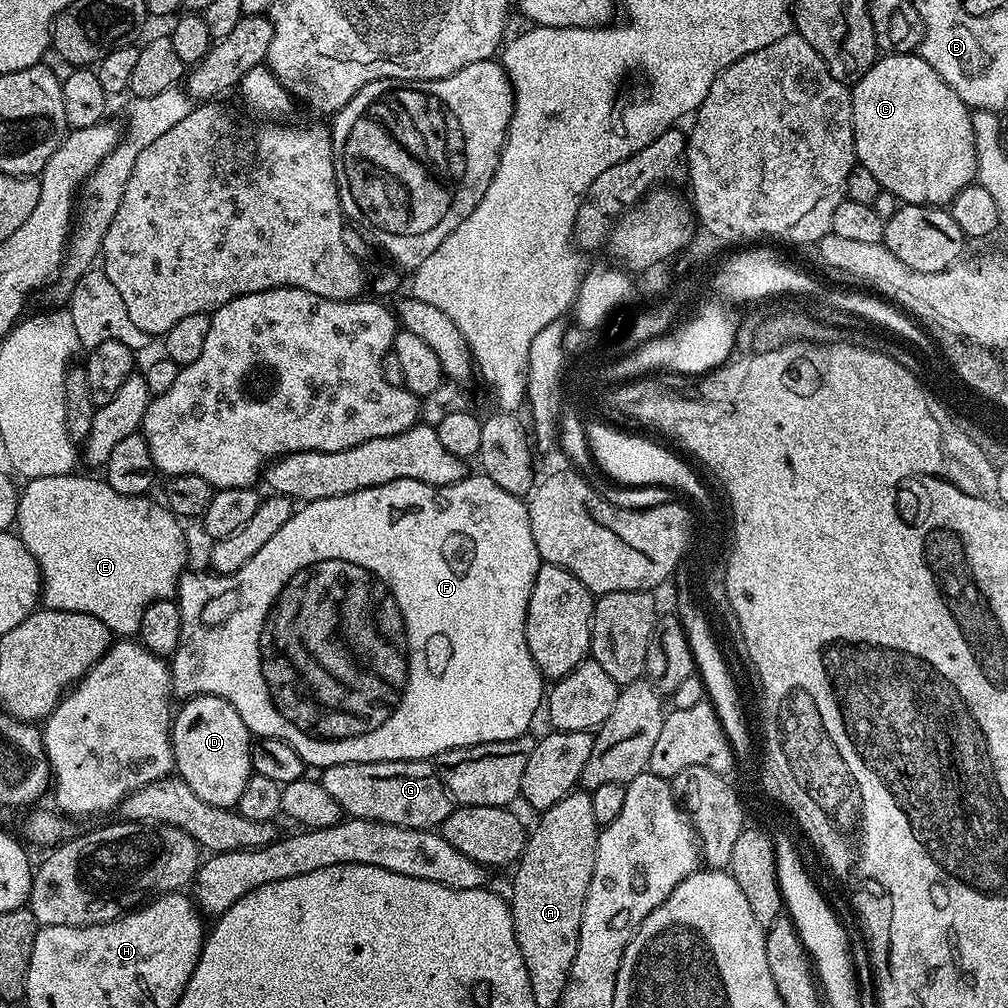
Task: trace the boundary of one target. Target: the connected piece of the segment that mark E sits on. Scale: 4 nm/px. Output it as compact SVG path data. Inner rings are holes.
M80 475L28 480L25 488L23 485L19 489L14 531L40 567L43 607L94 614L117 637L132 638L139 633L146 606L177 595L180 578L186 571L184 563L188 560L188 540L180 525L183 523L181 517L163 503L148 500L152 498L147 495L118 494L99 475Z

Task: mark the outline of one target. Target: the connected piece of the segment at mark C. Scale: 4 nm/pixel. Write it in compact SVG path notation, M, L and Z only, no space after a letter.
M884 54L877 59L876 65L871 68L865 76L855 81L852 93L852 125L854 126L854 142L856 143L856 159L859 164L866 166L874 178L878 178L881 189L889 192L897 201L906 204L930 204L933 206L948 206L966 185L973 183L976 177L976 152L974 126L972 115L967 104L945 80L926 62L919 54Z

